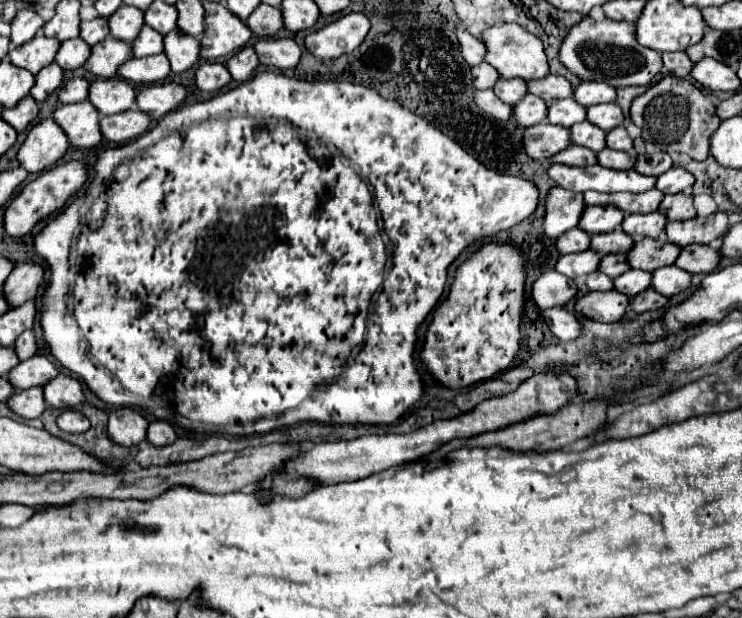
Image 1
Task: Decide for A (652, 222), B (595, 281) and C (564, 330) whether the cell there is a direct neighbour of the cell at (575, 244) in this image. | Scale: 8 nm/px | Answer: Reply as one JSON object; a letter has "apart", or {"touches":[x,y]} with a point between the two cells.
{"A":"apart","B":"apart","C":"apart"}

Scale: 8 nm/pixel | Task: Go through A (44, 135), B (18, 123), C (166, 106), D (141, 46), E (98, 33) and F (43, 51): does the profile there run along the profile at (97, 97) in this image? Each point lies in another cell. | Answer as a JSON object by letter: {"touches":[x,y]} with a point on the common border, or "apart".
{"A":"apart","B":"apart","C":{"touches":[134,97]},"D":"apart","E":"apart","F":"apart"}

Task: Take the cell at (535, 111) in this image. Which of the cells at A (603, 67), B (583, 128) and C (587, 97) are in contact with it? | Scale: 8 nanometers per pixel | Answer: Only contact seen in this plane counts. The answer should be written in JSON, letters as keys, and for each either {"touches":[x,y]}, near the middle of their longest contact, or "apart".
{"A":"apart","B":"apart","C":"apart"}

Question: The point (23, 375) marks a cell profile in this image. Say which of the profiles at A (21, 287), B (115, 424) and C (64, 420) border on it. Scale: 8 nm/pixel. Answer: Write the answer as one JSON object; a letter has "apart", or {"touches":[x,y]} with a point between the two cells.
{"A":"apart","B":"apart","C":"apart"}

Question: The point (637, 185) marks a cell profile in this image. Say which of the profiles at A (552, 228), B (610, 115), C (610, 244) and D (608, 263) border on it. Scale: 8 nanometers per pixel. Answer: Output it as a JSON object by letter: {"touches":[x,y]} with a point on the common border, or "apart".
{"A":{"touches":[566,188]},"B":"apart","C":"apart","D":"apart"}

